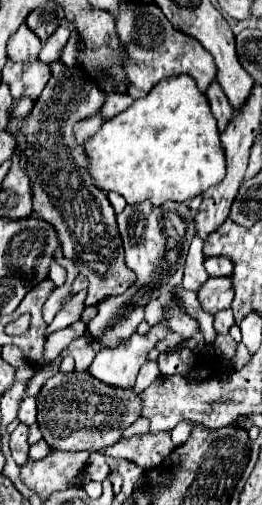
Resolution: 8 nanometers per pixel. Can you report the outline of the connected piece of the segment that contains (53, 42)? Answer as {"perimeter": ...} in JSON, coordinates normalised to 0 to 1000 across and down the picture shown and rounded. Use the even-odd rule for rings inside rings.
{"perimeter":[[[233,48],[233,55],[210,59],[210,67],[187,71],[187,79],[172,83],[172,91],[164,91],[156,107],[149,107],[149,119],[172,123],[172,127],[225,119],[225,111],[240,103],[240,91],[248,91],[248,83],[263,75],[263,63],[271,63],[263,51],[256,48]]]}

